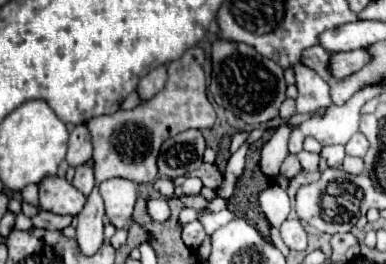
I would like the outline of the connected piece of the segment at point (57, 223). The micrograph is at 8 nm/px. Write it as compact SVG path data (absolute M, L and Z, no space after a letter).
M40 209L36 213L36 217L32 217L34 227L54 229L54 231L62 231L64 227L70 225L70 221L72 221L70 215L56 215L56 213L50 213L50 211L44 211L44 209Z

